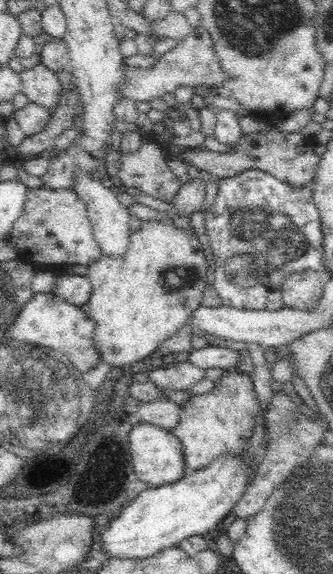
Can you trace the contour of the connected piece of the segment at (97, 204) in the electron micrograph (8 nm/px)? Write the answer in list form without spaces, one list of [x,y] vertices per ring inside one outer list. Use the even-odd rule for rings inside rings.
[[[77,169],[73,175],[74,192],[87,209],[87,215],[91,222],[92,234],[97,241],[97,245],[101,247],[103,256],[123,256],[127,254],[129,244],[129,234],[131,230],[129,227],[130,213],[128,209],[119,203],[116,195],[114,195],[110,188],[105,188],[100,180],[94,179],[91,175],[83,173],[81,169]]]

